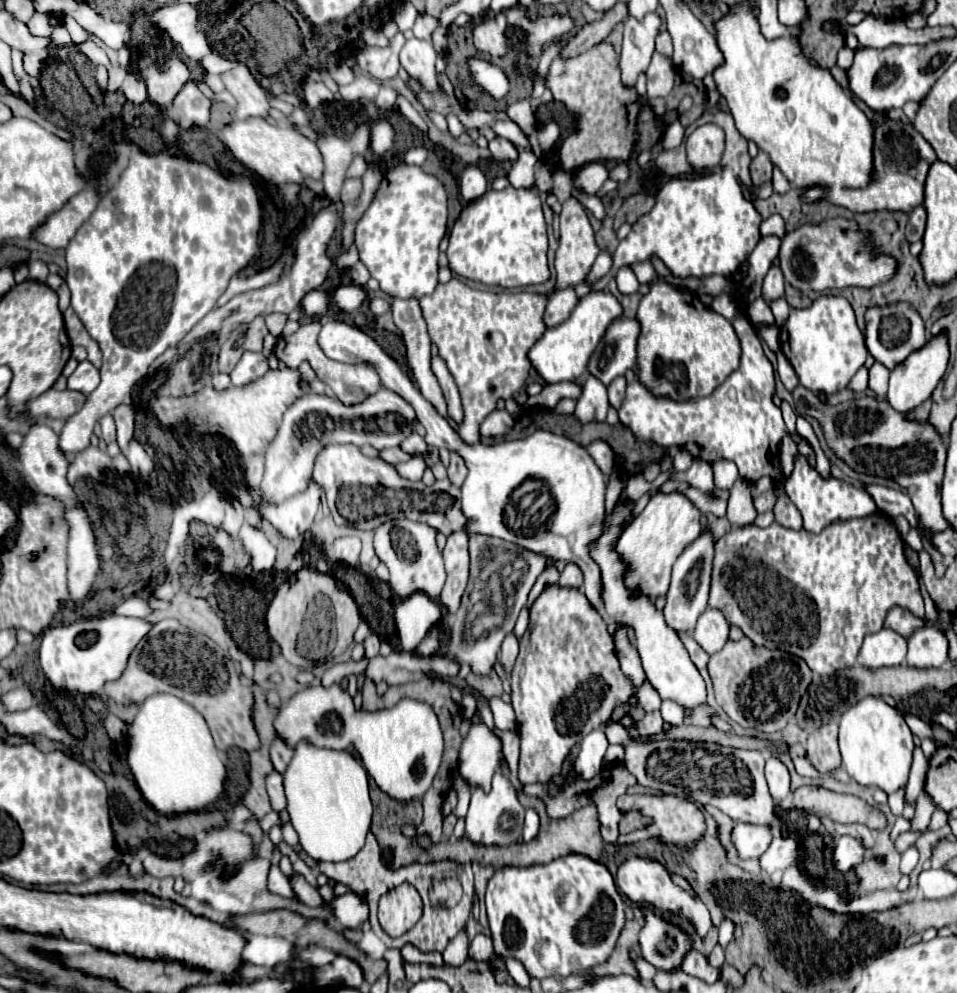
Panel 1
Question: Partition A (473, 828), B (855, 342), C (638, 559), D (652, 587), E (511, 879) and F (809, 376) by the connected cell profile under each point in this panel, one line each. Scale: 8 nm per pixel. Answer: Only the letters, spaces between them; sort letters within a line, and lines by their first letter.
A
B F
C D
E

